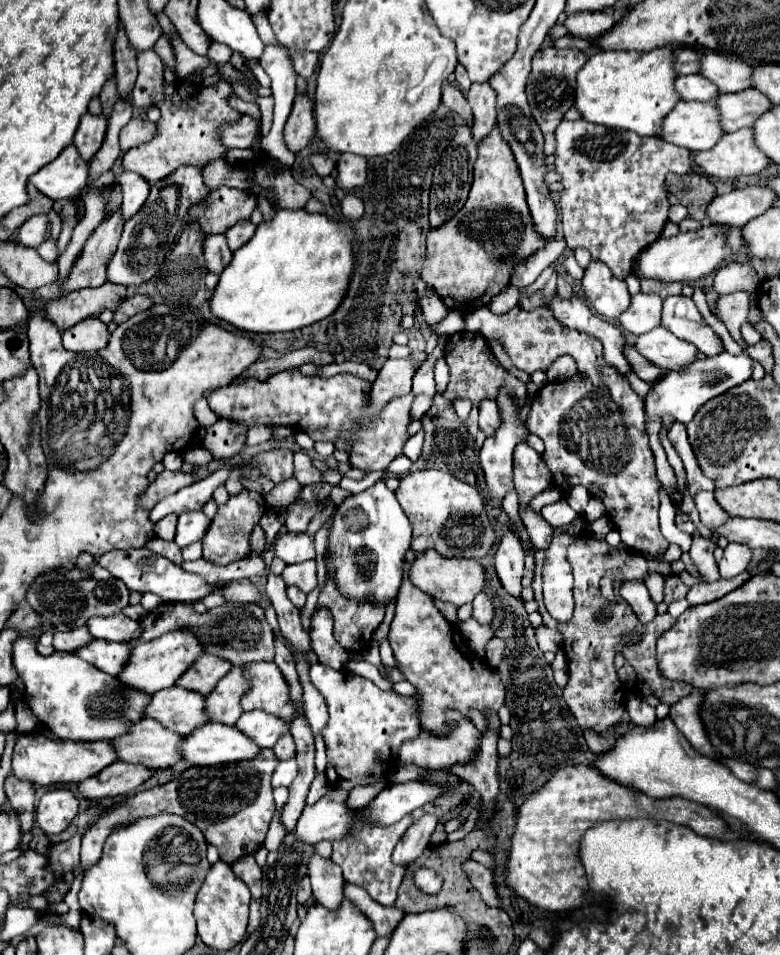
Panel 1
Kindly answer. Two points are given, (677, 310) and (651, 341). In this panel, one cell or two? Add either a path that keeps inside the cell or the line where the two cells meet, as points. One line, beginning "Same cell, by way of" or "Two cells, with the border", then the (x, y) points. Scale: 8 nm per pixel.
Two cells, with the border (661, 325), (664, 325), (678, 338), (692, 342), (699, 351)

